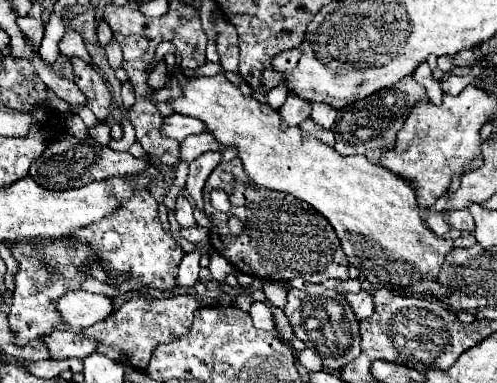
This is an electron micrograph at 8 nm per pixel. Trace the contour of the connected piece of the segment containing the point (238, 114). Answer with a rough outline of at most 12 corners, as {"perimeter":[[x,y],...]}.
{"perimeter":[[221,72],[167,100],[253,184],[325,216],[349,266],[443,296],[453,240],[405,180],[343,158]]}

